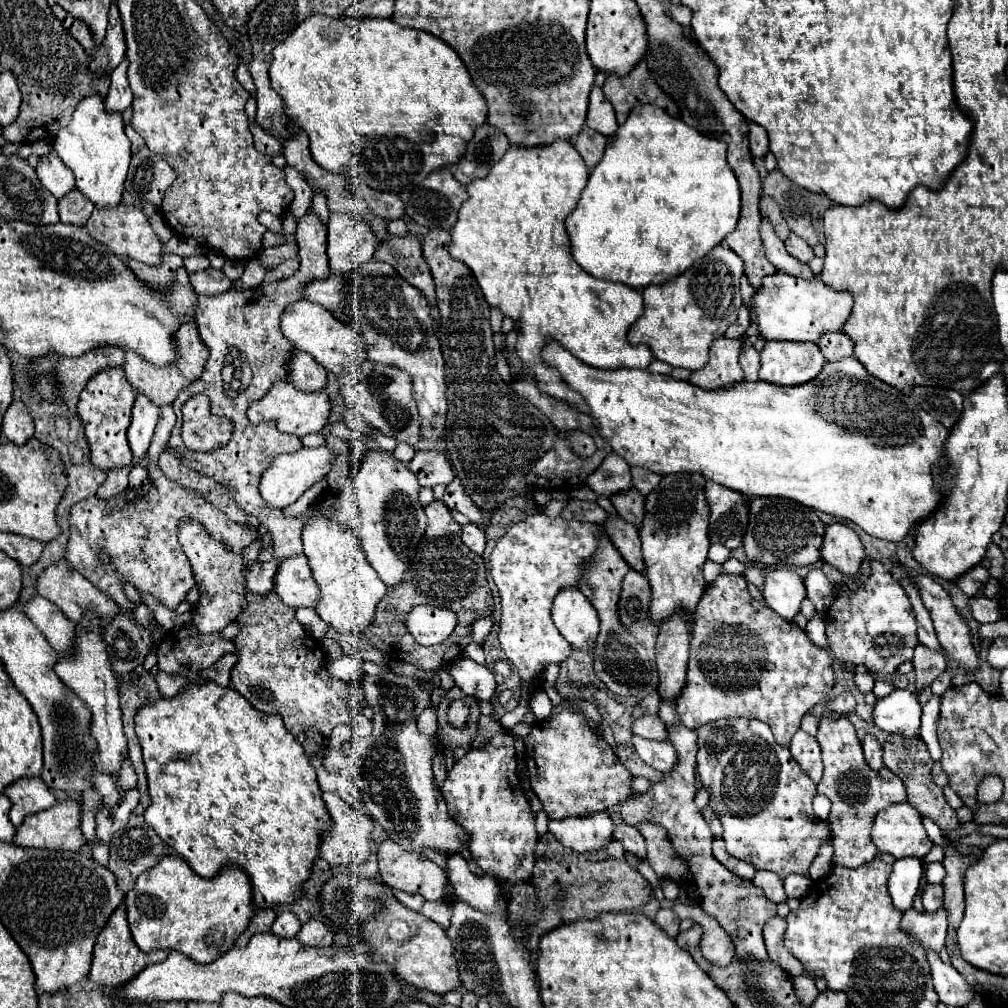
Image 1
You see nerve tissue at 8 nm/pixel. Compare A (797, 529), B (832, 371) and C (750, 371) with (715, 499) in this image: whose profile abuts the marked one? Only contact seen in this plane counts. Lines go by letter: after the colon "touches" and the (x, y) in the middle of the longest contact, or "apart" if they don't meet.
A: touches (746, 522)
B: touches (728, 488)
C: apart

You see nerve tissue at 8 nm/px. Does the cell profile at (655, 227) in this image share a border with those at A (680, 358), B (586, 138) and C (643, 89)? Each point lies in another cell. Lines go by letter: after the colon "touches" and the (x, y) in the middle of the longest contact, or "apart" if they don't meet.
A: touches (685, 269)
B: touches (602, 155)
C: touches (653, 106)

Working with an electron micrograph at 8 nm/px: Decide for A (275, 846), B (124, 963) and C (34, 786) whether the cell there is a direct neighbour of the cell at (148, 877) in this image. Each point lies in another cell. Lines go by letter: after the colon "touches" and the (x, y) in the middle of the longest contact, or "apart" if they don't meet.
A: touches (218, 872)
B: touches (132, 936)
C: apart

